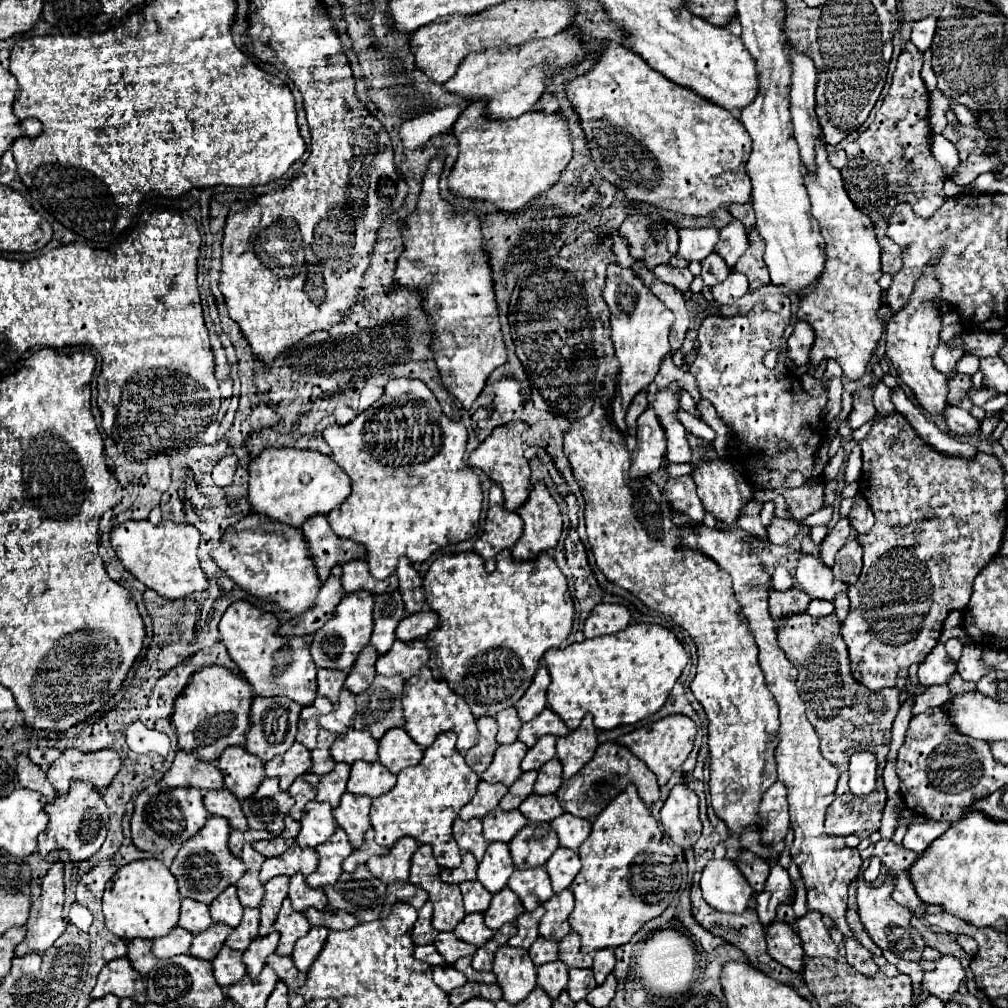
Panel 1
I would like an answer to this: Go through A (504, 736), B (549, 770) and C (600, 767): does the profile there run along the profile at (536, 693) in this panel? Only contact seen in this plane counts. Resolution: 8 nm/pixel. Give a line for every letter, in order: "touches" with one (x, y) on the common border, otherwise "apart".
A: touches (518, 714)
B: apart
C: apart

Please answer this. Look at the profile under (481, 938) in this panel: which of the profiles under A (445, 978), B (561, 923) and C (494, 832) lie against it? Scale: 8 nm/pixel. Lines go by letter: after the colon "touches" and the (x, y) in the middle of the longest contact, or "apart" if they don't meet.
A: apart
B: apart
C: apart

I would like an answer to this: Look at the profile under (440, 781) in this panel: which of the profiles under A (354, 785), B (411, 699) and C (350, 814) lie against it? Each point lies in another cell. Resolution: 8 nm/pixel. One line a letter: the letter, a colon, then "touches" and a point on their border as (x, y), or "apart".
A: touches (387, 791)
B: touches (455, 741)
C: touches (369, 813)

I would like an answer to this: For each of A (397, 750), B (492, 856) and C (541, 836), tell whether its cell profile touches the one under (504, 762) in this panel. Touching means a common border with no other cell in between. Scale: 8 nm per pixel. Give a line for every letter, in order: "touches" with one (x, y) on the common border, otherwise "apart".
A: apart
B: apart
C: apart

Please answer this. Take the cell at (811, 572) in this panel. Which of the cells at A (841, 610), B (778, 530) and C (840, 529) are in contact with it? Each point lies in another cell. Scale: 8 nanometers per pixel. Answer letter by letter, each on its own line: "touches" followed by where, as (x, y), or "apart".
A: touches (838, 594)
B: apart
C: touches (824, 563)

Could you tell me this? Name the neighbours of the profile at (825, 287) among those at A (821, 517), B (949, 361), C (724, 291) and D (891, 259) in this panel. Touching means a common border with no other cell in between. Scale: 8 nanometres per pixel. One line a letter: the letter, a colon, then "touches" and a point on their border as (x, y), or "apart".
A: apart
B: apart
C: apart
D: touches (880, 256)

